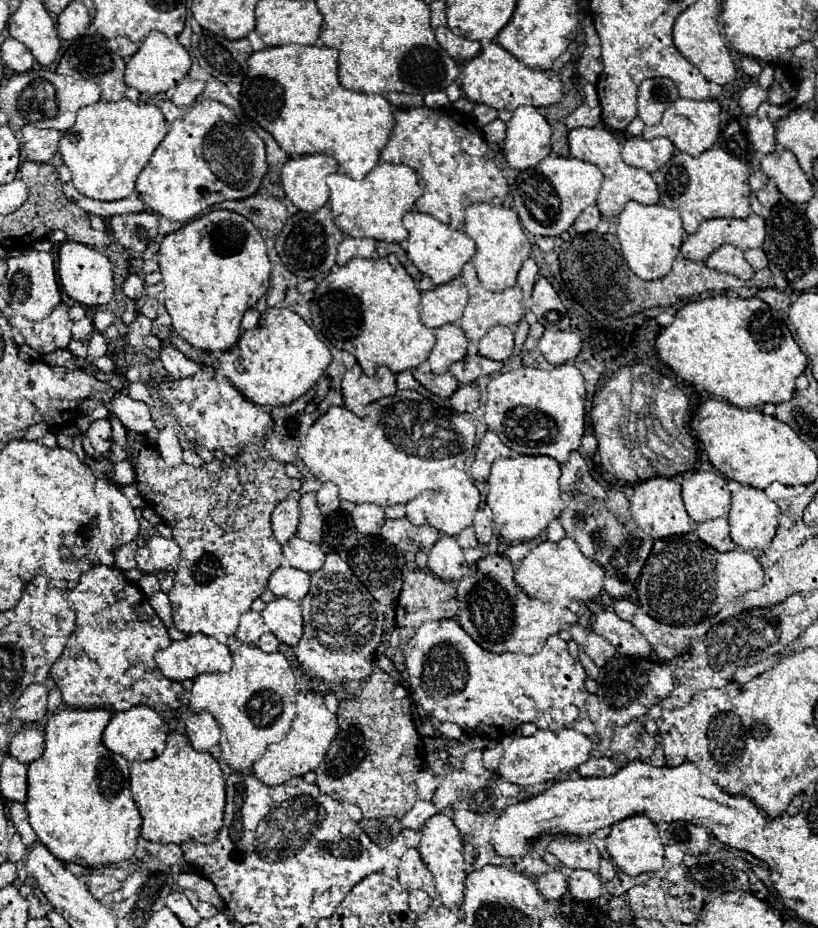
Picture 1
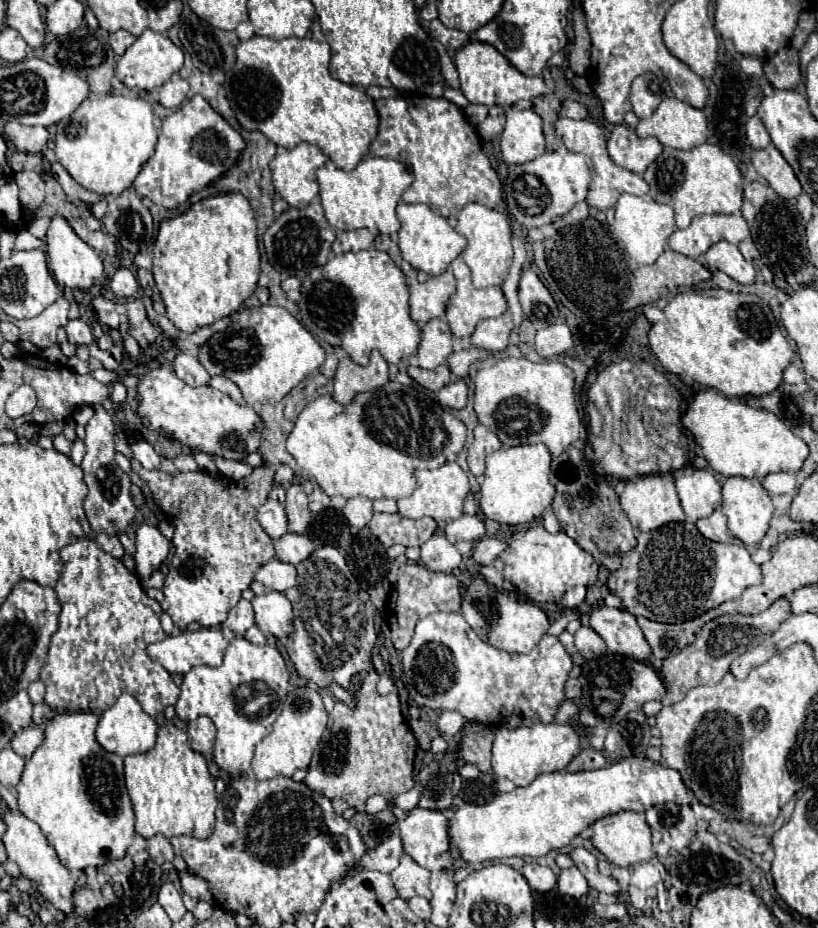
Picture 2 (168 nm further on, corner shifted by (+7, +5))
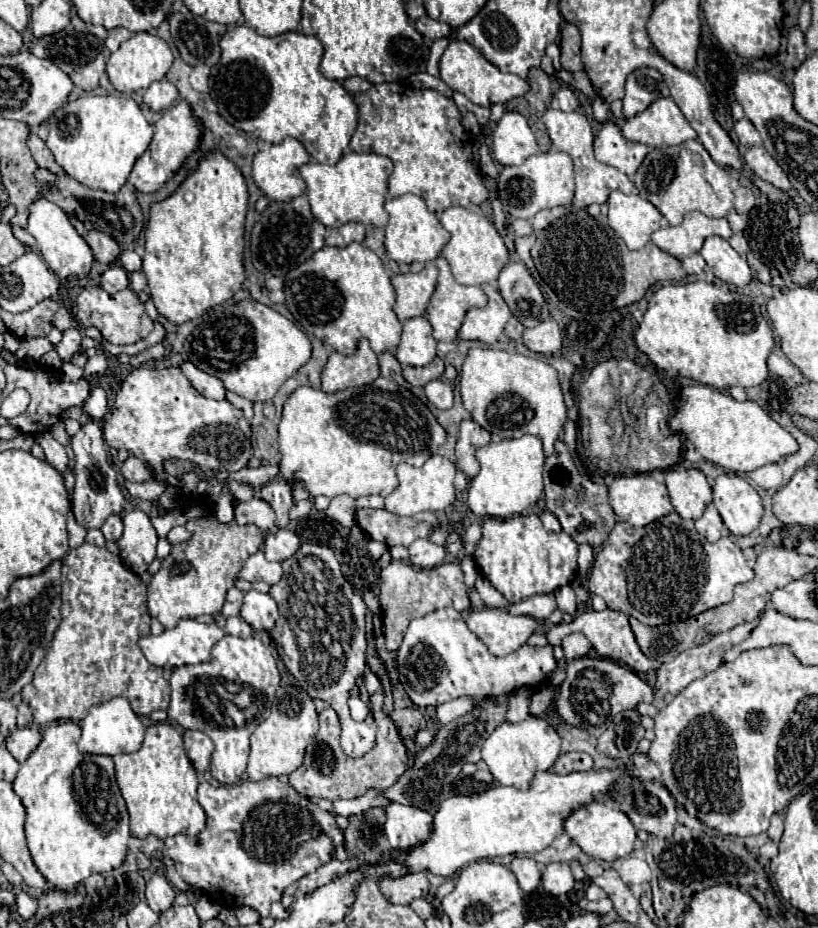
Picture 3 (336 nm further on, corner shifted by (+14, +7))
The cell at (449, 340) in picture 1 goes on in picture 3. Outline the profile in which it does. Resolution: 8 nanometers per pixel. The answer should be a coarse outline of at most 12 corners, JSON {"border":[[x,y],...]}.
{"border":[[426,316],[404,322],[396,360],[426,366],[436,340]]}

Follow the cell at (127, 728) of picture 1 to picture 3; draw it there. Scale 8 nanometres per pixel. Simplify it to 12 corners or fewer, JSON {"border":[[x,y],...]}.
{"border":[[124,698],[90,708],[82,754],[136,752],[144,726]]}

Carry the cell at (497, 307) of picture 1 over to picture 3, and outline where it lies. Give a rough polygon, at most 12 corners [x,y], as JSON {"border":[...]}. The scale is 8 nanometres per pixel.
{"border":[[438,256],[428,304],[436,340],[458,336],[466,310],[486,306],[480,286],[462,286]]}

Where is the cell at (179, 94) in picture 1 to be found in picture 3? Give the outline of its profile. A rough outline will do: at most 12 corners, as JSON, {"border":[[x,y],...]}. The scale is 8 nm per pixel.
{"border":[[168,80],[150,84],[144,104],[152,112],[172,106],[178,90]]}

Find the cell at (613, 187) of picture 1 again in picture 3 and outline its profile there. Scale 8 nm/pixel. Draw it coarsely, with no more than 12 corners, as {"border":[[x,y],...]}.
{"border":[[580,112],[542,114],[556,150],[574,162],[572,204],[604,204],[634,192],[624,172],[594,158],[594,134]]}

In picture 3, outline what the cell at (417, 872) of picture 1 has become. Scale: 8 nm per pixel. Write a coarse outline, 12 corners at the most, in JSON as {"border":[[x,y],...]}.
{"border":[[424,872],[396,880],[378,886],[392,904],[426,898],[430,882]]}

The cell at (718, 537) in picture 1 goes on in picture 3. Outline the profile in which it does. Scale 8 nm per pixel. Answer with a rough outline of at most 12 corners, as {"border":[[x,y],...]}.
{"border":[[714,504],[696,520],[696,530],[710,542],[726,532]]}

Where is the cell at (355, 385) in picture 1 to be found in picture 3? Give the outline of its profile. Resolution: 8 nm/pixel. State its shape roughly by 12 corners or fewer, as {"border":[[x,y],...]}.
{"border":[[360,338],[352,356],[332,352],[322,370],[322,390],[372,384],[378,358]]}

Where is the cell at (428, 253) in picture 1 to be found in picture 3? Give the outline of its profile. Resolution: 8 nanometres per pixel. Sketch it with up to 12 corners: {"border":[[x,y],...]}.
{"border":[[416,194],[386,202],[384,248],[402,264],[432,262],[450,234]]}

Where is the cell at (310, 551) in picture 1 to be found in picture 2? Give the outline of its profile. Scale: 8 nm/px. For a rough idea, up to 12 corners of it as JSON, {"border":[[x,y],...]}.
{"border":[[287,532],[275,540],[275,558],[299,564],[315,550],[303,534]]}

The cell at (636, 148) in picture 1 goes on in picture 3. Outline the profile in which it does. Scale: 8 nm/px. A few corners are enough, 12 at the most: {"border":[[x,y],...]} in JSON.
{"border":[[606,122],[594,140],[594,154],[632,178],[648,154]]}

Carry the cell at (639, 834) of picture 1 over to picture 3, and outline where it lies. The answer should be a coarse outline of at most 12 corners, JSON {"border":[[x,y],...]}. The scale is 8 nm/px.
{"border":[[608,800],[564,820],[584,854],[606,862],[634,850],[632,822]]}

